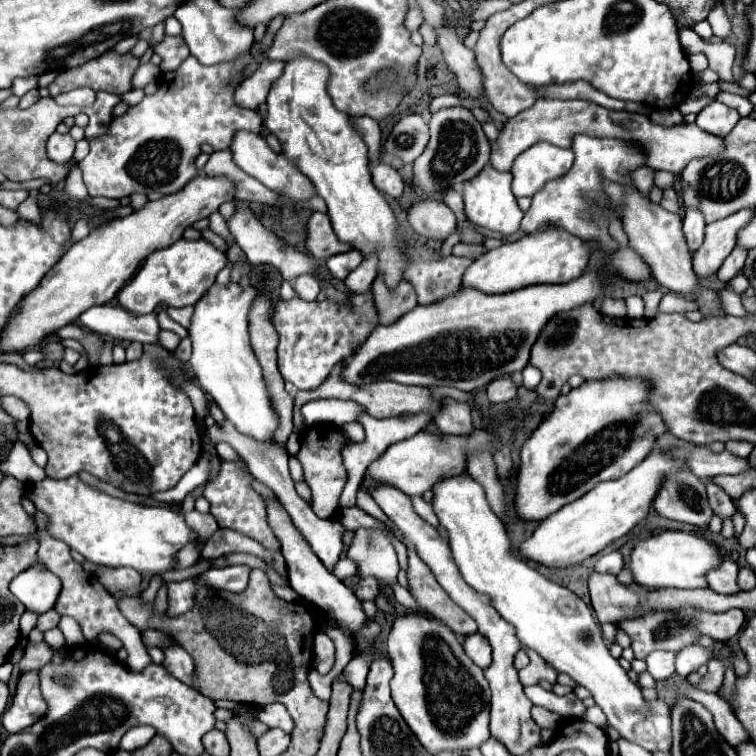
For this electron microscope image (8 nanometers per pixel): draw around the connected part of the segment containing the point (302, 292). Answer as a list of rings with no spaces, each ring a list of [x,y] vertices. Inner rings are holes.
[[[300,276],[294,280],[294,290],[296,290],[296,296],[302,300],[316,300],[320,292],[320,284],[312,276]]]

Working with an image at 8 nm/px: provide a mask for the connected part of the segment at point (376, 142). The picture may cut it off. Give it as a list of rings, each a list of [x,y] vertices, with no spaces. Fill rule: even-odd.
[[[354,116],[352,126],[356,132],[362,134],[366,146],[368,146],[368,158],[370,162],[380,160],[380,126],[374,118],[368,116]]]

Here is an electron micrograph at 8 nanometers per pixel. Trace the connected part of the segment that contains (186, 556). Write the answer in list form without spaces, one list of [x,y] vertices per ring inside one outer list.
[[[186,546],[186,550],[182,550],[182,552],[178,554],[178,564],[176,564],[176,568],[188,568],[188,566],[192,566],[198,558],[200,558],[200,556],[198,556],[196,548],[194,548],[194,546]]]

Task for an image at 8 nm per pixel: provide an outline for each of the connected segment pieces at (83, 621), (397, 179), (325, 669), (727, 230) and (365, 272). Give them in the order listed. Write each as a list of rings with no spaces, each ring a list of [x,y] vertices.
[[[36,510],[34,518],[36,518],[36,524],[38,524],[38,538],[40,538],[38,560],[40,560],[50,572],[54,572],[54,574],[62,580],[62,592],[60,592],[60,596],[58,596],[58,600],[56,600],[56,606],[54,606],[56,612],[58,612],[60,616],[70,616],[70,618],[74,618],[74,620],[80,624],[82,636],[86,638],[86,642],[96,640],[102,632],[110,632],[110,634],[118,636],[118,638],[122,640],[126,652],[128,652],[128,658],[124,660],[124,664],[126,664],[130,670],[138,672],[138,670],[142,670],[144,666],[148,666],[148,664],[150,664],[150,656],[148,656],[146,646],[144,646],[144,642],[142,642],[140,630],[138,630],[136,626],[132,626],[132,624],[122,616],[122,612],[120,612],[118,606],[116,606],[116,600],[114,600],[112,596],[108,596],[104,588],[100,588],[100,582],[96,582],[96,576],[84,572],[82,566],[72,560],[68,544],[64,544],[62,540],[50,536],[50,532],[48,532],[48,518],[46,518],[40,510]]]
[[[376,164],[372,168],[372,184],[382,192],[392,198],[400,198],[404,192],[404,182],[398,170],[394,170],[388,164]]]
[[[318,632],[314,637],[314,655],[320,660],[316,671],[322,676],[328,674],[335,663],[335,648],[332,640],[323,632]]]
[[[754,208],[740,210],[720,222],[712,222],[706,226],[706,238],[702,248],[694,254],[694,272],[702,278],[708,274],[716,274],[726,256],[734,250],[738,232],[752,220]]]
[[[366,258],[346,280],[346,288],[350,294],[366,294],[372,290],[372,282],[376,278],[376,258]]]

